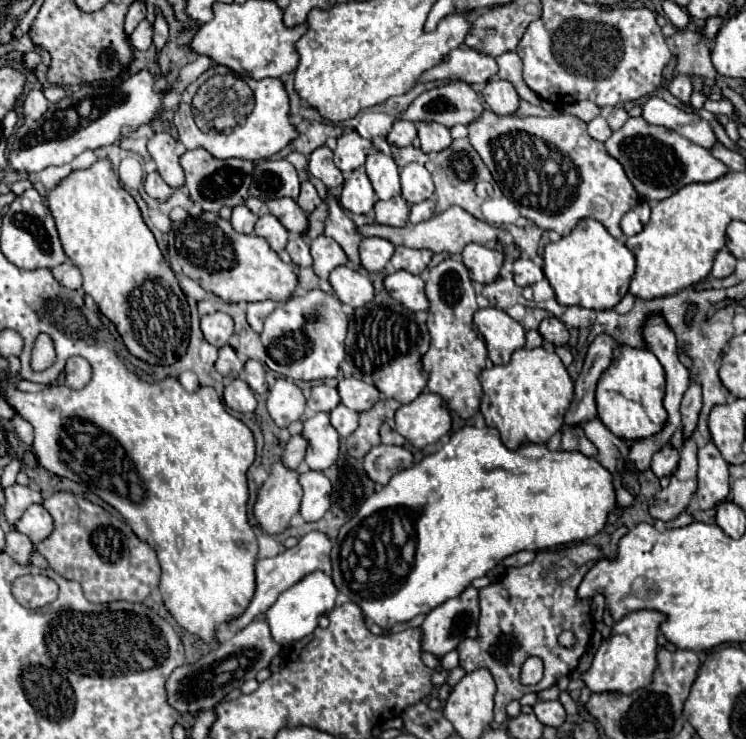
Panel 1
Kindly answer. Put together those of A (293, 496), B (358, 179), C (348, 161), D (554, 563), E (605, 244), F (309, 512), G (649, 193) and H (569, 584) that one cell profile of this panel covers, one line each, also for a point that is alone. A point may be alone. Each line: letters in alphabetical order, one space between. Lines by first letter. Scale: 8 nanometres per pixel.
A
B
C
D H
E
F
G

